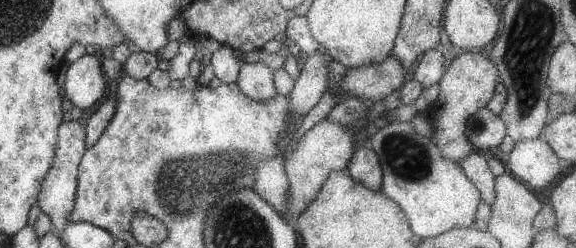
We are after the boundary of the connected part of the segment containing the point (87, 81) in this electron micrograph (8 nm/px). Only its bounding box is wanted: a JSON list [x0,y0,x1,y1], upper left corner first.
[60,53,104,110]

